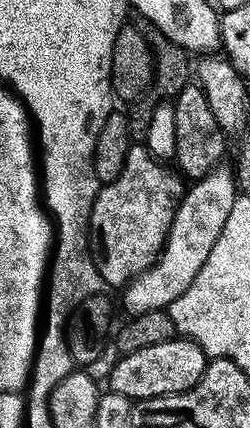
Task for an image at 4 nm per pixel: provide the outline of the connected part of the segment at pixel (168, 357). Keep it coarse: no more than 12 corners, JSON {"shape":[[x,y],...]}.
{"shape":[[176,338],[116,359],[105,380],[133,402],[193,387],[209,357]]}

